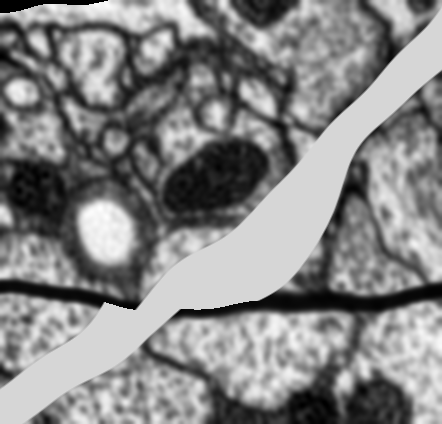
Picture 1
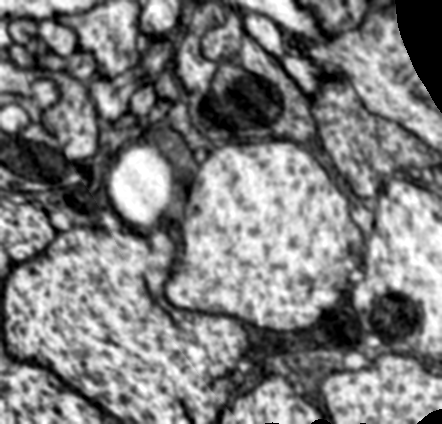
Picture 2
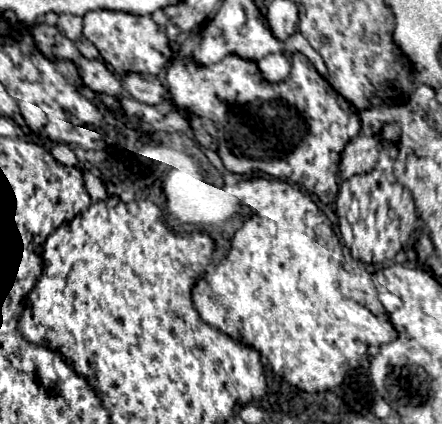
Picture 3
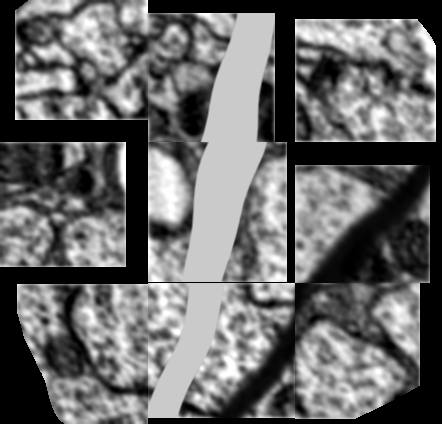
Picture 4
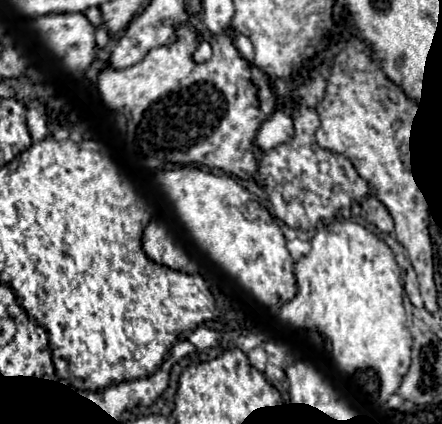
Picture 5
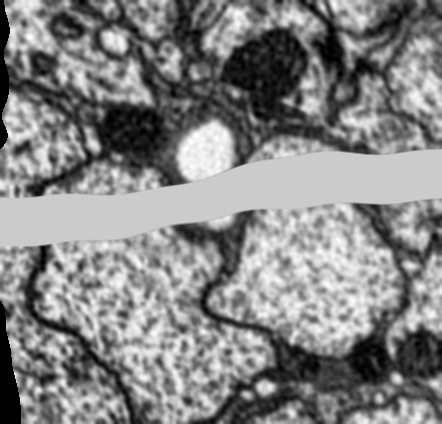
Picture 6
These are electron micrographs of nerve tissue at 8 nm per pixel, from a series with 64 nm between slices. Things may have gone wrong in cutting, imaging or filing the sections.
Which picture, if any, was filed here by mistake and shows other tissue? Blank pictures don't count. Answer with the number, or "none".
none

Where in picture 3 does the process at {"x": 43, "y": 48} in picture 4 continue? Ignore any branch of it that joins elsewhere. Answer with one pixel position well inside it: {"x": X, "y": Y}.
{"x": 71, "y": 27}

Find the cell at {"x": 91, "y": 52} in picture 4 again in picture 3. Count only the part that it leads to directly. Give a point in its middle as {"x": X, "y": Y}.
{"x": 131, "y": 42}

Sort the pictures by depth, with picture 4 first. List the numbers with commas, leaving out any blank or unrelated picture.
4, 2, 1, 6, 5, 3

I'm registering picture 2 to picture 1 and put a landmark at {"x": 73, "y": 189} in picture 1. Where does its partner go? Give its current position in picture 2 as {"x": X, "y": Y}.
{"x": 105, "y": 163}

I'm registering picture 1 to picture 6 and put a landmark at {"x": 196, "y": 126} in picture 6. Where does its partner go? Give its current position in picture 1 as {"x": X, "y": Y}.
{"x": 103, "y": 196}

